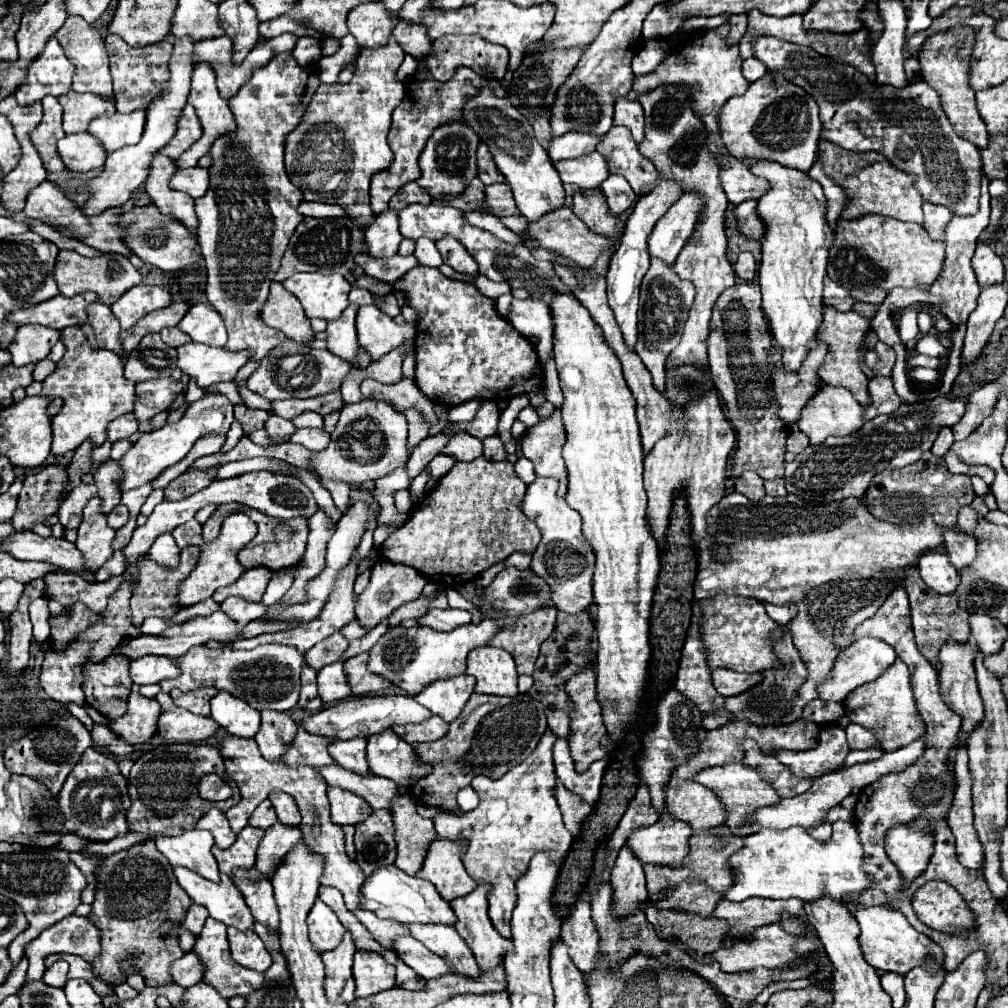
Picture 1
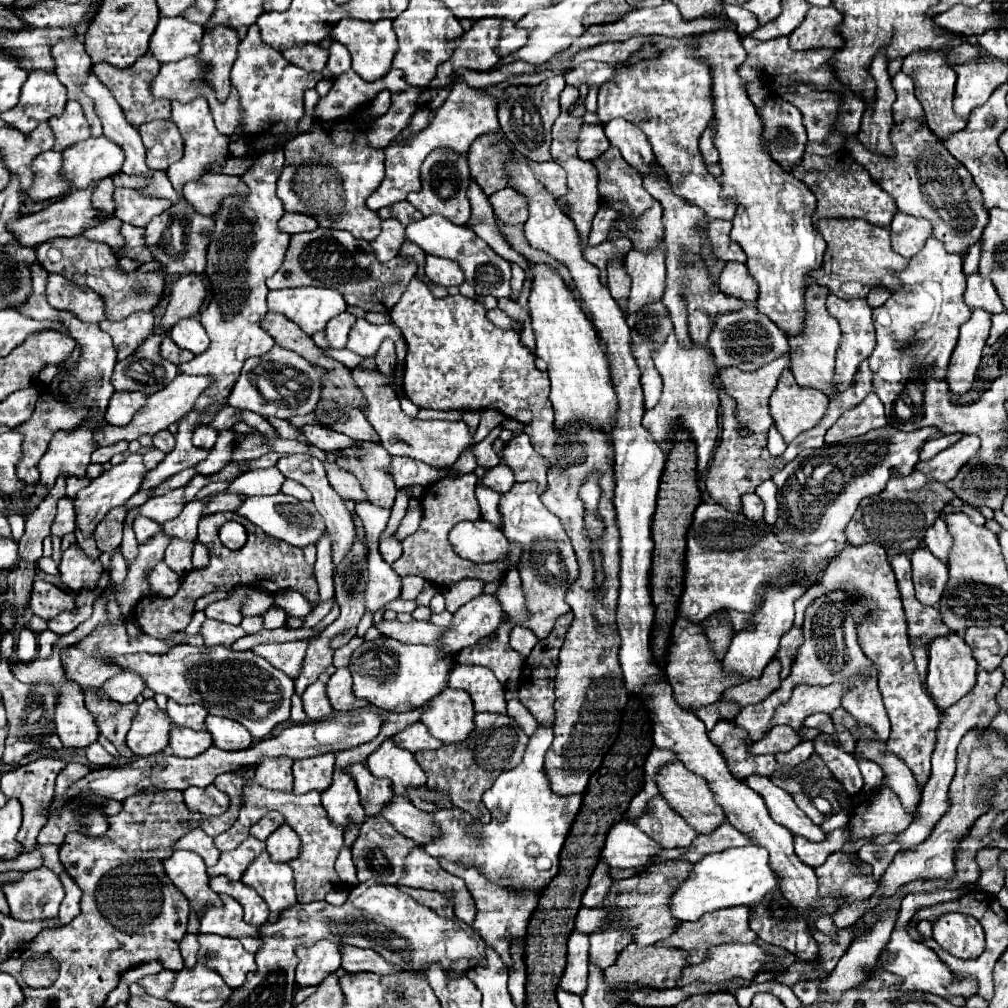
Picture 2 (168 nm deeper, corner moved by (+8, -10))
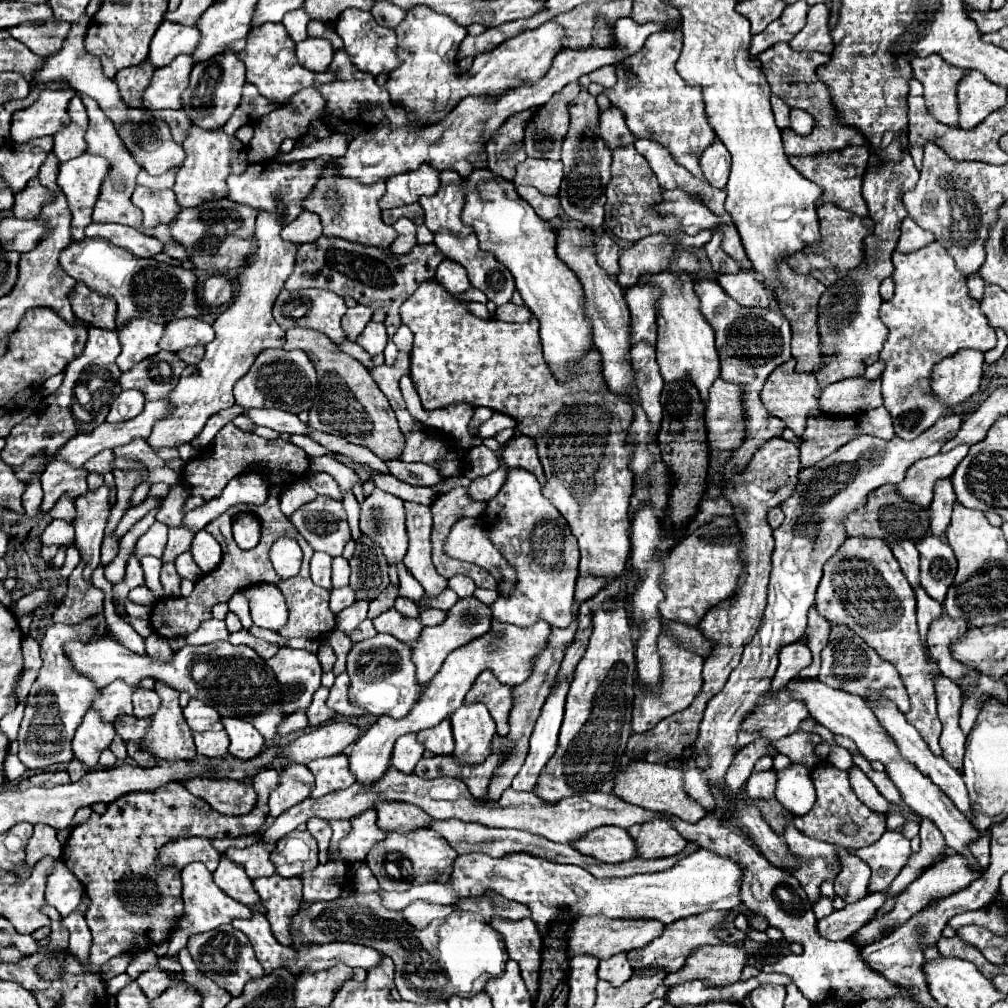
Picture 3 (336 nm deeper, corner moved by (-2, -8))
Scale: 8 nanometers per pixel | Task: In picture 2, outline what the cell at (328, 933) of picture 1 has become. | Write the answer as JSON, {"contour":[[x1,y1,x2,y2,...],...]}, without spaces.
{"contour":[[320,940,312,948,298,948,298,968,296,968,296,988,318,986,328,974,340,968,338,944,330,940]]}

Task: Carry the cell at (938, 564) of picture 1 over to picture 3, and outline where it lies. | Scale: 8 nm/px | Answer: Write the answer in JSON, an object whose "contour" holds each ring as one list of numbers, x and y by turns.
{"contour":[[926,534,916,544,920,552,920,582,928,596,936,602,944,602,946,590,950,588,956,574,956,558,950,544,938,536]]}

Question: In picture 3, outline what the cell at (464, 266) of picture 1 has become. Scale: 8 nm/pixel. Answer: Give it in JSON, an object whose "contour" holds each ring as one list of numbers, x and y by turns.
{"contour":[[444,258,436,270,436,282,442,284,452,294,462,294,470,288,470,280,466,278,466,270,458,266,458,262,450,262]]}

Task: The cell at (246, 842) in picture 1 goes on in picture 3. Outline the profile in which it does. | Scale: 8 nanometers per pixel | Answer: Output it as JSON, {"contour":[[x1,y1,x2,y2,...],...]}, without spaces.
{"contour":[[258,842,244,850,230,848,230,850,226,850,226,858,230,858,234,864,242,866,250,878,272,876,274,874,274,864,270,862,272,850,274,850,274,844]]}

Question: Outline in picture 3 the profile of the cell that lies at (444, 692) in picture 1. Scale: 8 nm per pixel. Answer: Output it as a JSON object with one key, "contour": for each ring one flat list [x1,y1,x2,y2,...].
{"contour":[[482,702,462,704,452,716,452,732,456,740,454,756,464,764,478,764,490,754,490,740,496,724]]}

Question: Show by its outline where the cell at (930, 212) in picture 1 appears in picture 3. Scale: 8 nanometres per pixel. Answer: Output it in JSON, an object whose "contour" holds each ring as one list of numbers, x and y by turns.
{"contour":[[912,218,902,220,902,234,896,246,898,252,916,252,930,242,934,242,934,234,930,234,928,230,920,230]]}

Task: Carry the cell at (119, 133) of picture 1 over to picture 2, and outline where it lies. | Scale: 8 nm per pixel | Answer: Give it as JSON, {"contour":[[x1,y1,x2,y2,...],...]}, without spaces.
{"contour":[[88,138,62,152,62,178,72,190,98,184,102,178,118,174,124,162,124,152,110,140]]}

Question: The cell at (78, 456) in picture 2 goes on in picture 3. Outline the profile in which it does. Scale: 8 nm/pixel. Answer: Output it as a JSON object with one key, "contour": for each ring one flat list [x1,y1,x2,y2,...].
{"contour":[[66,460,50,462,40,476,44,490,42,512,48,512,62,494,70,494,74,498,86,494,88,492,86,476,88,472,84,468,74,468]]}

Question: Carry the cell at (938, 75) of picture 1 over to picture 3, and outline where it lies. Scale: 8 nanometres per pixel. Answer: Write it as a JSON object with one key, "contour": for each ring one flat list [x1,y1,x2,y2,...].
{"contour":[[932,54,928,58,914,58,912,72,914,78,918,78,924,86,924,98,930,114,938,122,956,128,958,126,956,90,966,70,954,68,940,56]]}

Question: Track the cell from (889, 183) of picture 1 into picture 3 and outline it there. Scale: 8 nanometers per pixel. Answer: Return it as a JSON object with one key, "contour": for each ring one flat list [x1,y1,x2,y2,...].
{"contour":[[848,146,844,150,834,152,822,152,818,156,790,156,790,164,808,180,816,182,822,188,822,198,818,206,822,204,836,204,838,208,850,210,858,216,868,216,868,206,862,196,862,176,868,166,868,148,866,146]]}

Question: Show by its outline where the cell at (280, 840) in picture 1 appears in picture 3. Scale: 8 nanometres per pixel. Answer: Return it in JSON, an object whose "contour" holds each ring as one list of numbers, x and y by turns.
{"contour":[[278,874,268,878,256,878,254,888,266,906,266,918,272,926,276,940,284,946,290,946,292,938,288,932,290,918,296,914,302,902,302,880,300,878,282,878]]}

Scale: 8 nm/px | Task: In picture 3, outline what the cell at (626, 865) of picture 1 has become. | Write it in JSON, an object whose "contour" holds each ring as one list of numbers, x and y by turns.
{"contour":[[626,952,614,954,614,956,606,958,606,960,600,960,598,978,608,980,608,982,612,982,614,986,620,986,620,984,626,982,630,976,632,976,632,968,630,968,628,954,626,954]]}

